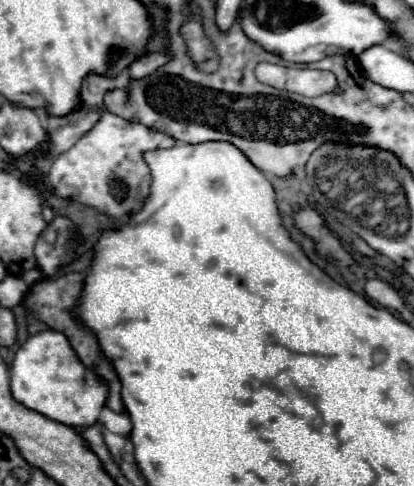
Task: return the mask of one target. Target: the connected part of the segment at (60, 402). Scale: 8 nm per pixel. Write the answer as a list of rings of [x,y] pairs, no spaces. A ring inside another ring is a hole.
[[[43,330],[31,336],[17,350],[10,366],[10,388],[13,398],[25,408],[73,428],[95,424],[107,400],[107,384],[103,384],[91,368],[79,364],[79,356],[71,352],[67,336],[55,330]]]

